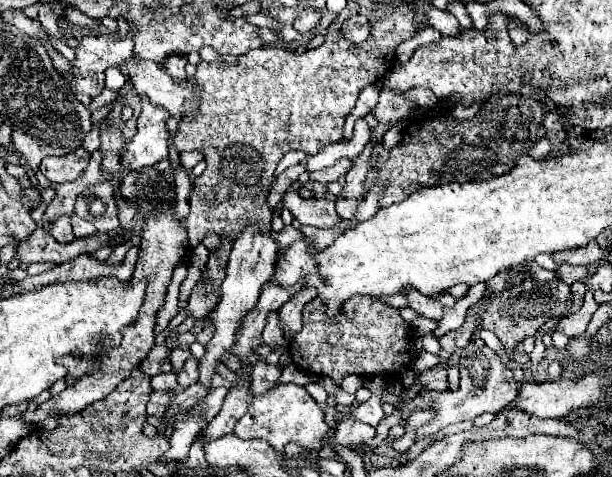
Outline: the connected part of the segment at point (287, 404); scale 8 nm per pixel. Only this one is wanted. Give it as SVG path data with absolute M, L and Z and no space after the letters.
M277 384L265 394L255 396L253 404L249 404L249 410L235 424L235 434L239 438L265 438L277 452L281 452L291 442L307 448L309 452L319 452L327 430L329 426L323 422L319 404L307 394L303 386L297 384Z

